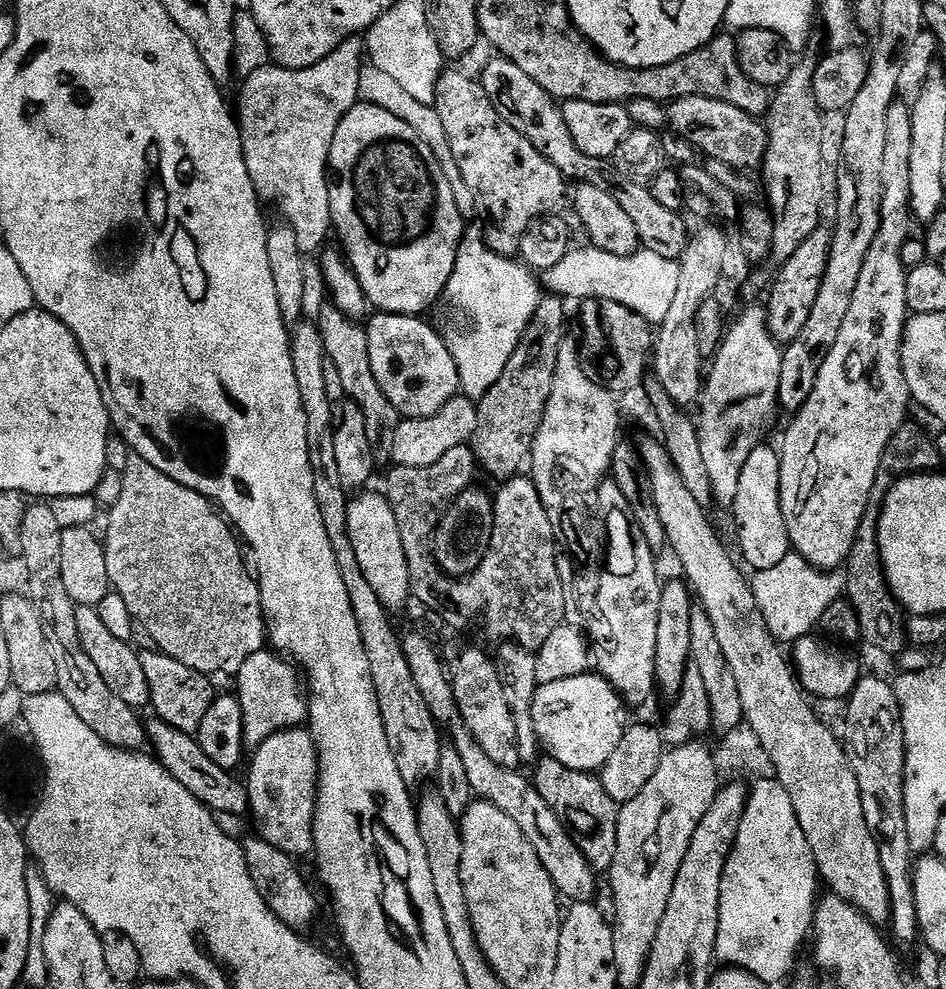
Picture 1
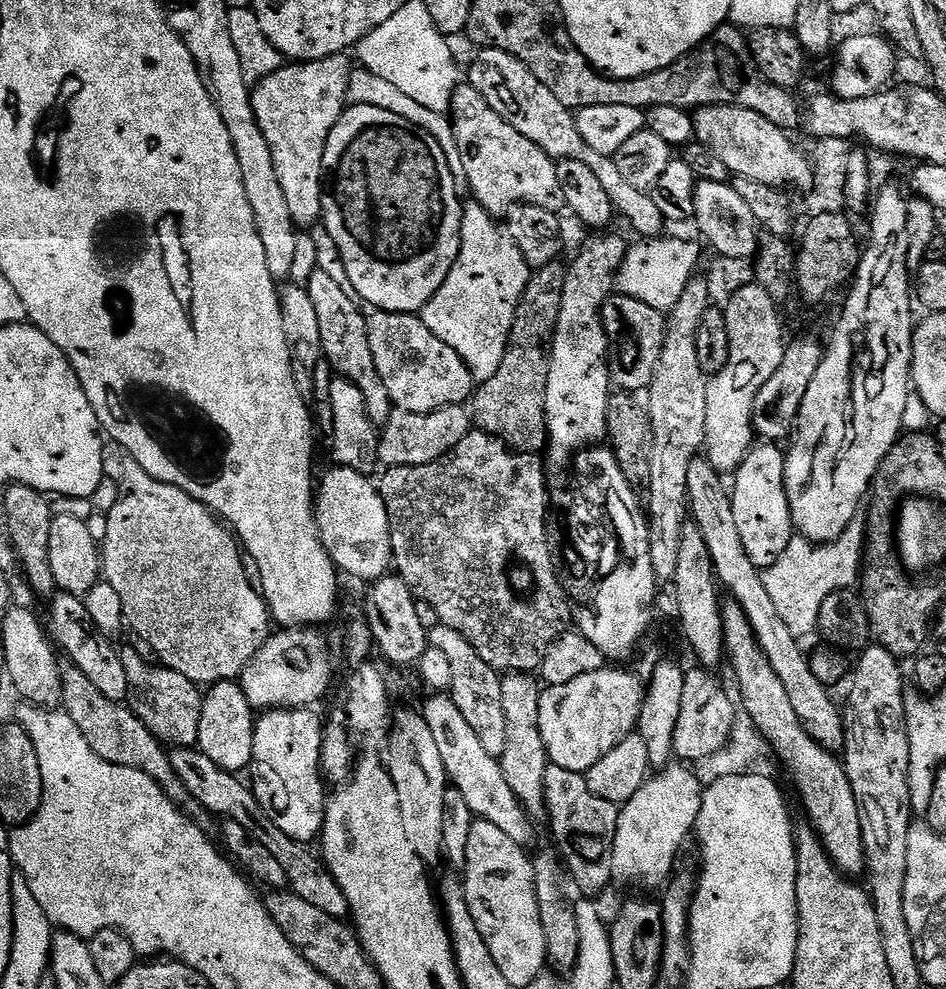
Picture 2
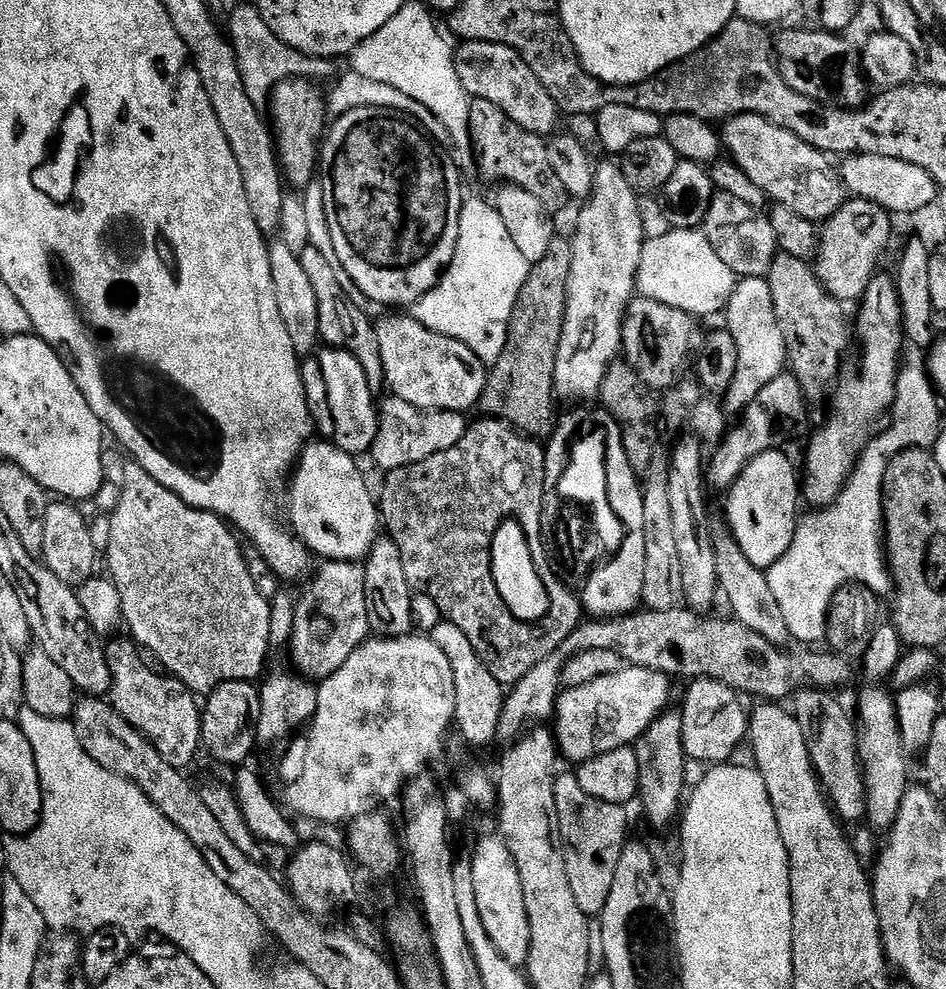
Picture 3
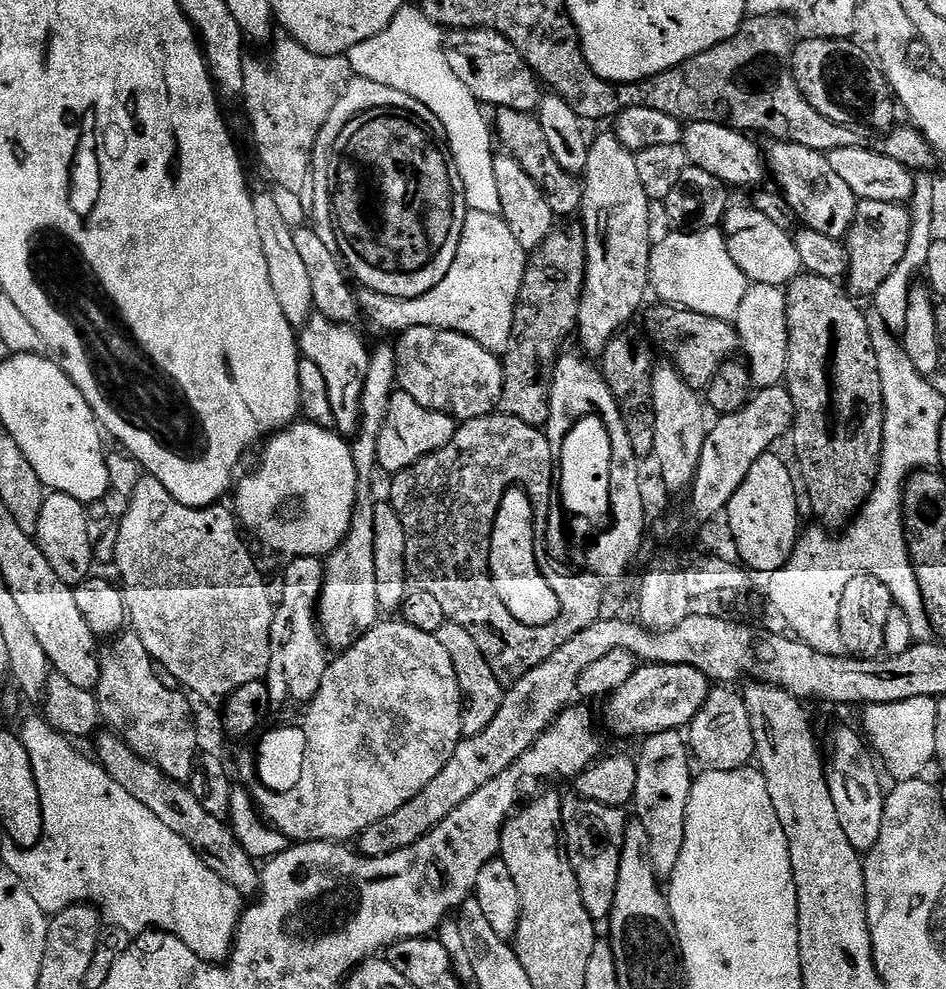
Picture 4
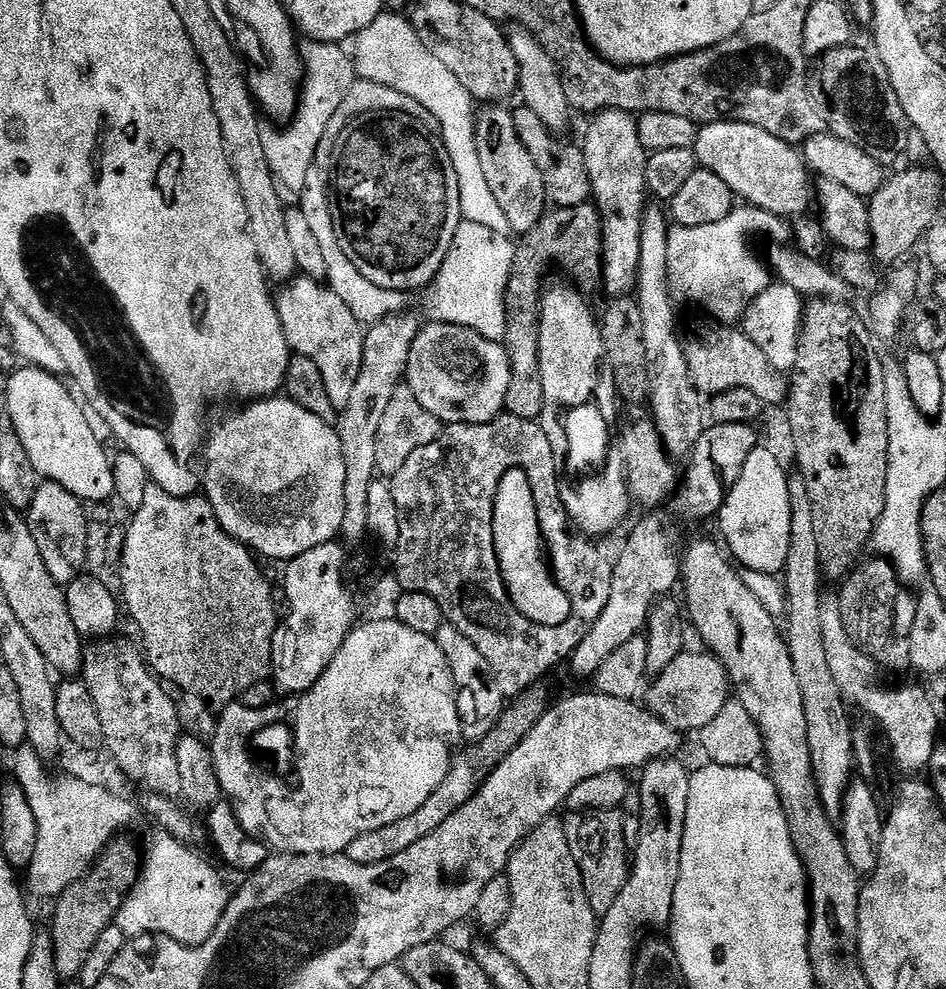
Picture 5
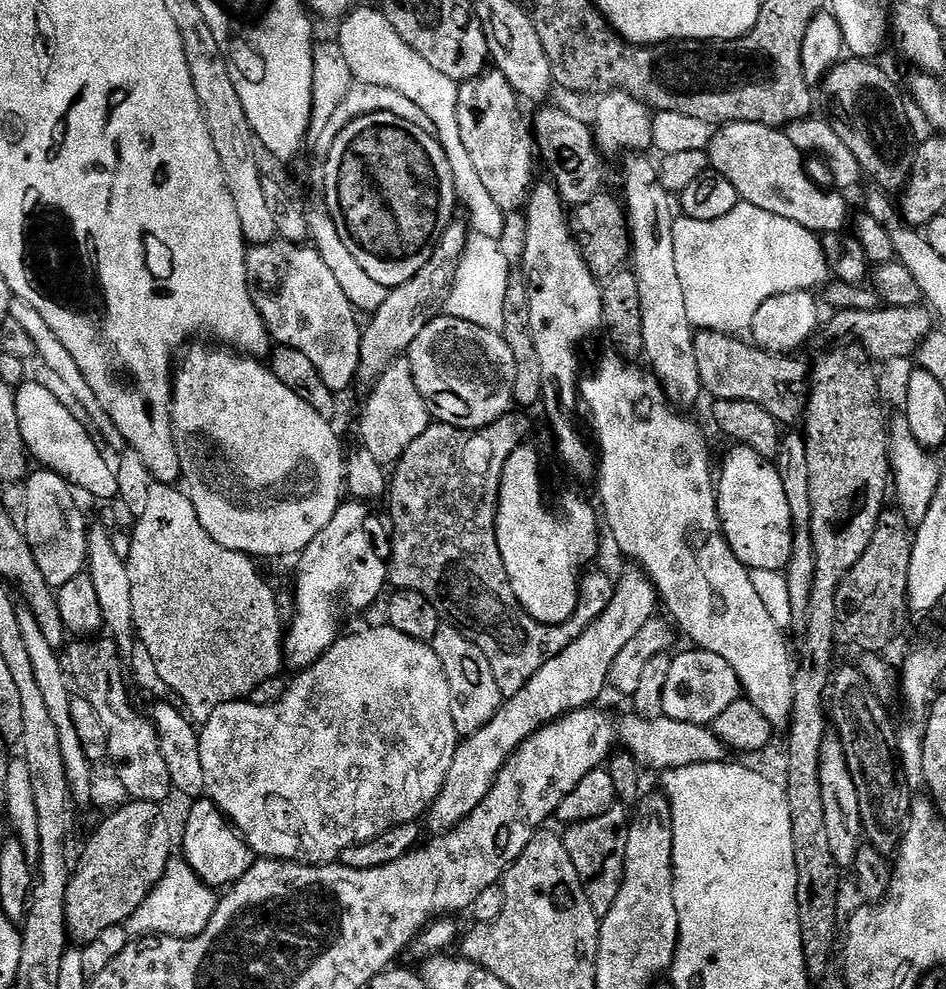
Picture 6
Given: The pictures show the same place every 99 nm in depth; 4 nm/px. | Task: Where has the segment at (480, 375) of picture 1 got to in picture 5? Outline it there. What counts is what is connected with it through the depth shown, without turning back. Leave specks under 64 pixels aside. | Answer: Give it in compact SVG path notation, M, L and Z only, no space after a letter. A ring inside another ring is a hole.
M315 160L310 166L310 170L307 171L306 184L299 193L298 207L302 210L302 214L306 214L306 223L310 225L310 231L314 233L314 239L318 241L318 246L322 250L322 258L326 261L326 283L328 287L334 290L334 294L338 294L338 298L342 298L342 302L346 302L350 314L354 314L354 318L358 318L360 324L371 326L377 324L379 320L385 320L387 316L398 316L405 311L405 293L398 290L386 290L382 286L374 286L374 282L370 282L370 278L366 278L362 274L362 270L358 270L358 266L354 266L354 262L350 262L350 258L346 258L346 250L342 250L342 246L338 242L338 234L334 231L330 176L322 162ZM461 219L458 230L454 234L452 248L442 262L439 274L427 289L429 321L437 324L453 324L466 326L487 340L503 341L506 334L506 306L504 295L510 278L510 270L514 266L516 244L508 236L494 234L494 230L482 226L478 222Z

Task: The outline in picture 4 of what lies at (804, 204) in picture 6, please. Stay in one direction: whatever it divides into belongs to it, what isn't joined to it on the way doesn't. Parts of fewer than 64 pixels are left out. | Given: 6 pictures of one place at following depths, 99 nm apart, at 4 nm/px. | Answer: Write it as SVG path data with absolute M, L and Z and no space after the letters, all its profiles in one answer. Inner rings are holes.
M714 122L685 123L682 128L682 145L688 155L691 167L706 170L706 174L714 174L723 184L740 188L763 185L766 180L766 156L755 144L751 135L737 132L735 128L727 128Z

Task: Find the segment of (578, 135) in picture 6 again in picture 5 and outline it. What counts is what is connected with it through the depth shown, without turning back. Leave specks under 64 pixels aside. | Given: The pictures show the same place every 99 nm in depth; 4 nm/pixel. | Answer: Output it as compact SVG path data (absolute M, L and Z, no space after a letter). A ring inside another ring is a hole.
M523 106L517 107L512 112L514 118L514 130L518 130L518 138L522 138L522 146L530 150L530 158L534 158L534 166L542 173L542 182L546 186L546 194L549 201L557 208L566 206L578 206L587 204L592 200L592 187L590 186L590 174L586 170L586 158L583 147L579 143L571 144L557 133L551 132L534 114L534 110Z

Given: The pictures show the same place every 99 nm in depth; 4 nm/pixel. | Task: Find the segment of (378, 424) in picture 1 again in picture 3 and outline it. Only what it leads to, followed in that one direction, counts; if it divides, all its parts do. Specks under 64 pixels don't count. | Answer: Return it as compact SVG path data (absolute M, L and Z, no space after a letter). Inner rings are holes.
M309 246L300 254L300 261L303 268L306 269L311 284L314 285L314 294L318 297L318 326L321 341L327 347L341 348L354 354L354 358L362 362L362 370L366 370L366 382L370 382L370 390L374 394L385 391L382 349L378 346L375 323L371 319L368 321L367 314L351 300L353 297L350 293L342 290L338 282L338 273L330 266L330 261L322 253Z

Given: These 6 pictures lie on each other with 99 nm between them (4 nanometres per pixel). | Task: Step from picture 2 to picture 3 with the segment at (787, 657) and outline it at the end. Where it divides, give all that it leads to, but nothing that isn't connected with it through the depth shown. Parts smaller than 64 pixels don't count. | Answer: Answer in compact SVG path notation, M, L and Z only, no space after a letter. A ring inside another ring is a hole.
M727 526L713 527L712 541L714 542L714 559L718 565L719 591L728 599L732 607L731 615L742 626L754 630L754 634L762 634L766 642L784 646L792 640L790 630L786 626L786 618L782 618L782 610L778 607L773 592L770 590L765 569L754 566L746 554L742 554L742 546L734 538L731 528ZM805 686L795 693L790 711L795 716L798 726L802 726L802 735L806 738L806 750L810 750L816 776L837 817L845 825L856 824L859 820L865 819L868 810L864 771L858 754L856 721L832 696L835 695L823 688Z

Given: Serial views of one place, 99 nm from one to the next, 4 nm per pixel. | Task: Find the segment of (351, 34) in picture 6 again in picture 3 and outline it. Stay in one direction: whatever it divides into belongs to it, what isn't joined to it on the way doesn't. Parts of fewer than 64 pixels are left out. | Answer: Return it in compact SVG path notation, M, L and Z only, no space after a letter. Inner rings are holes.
M409 2L402 6L402 10L398 10L398 14L394 14L386 26L382 26L382 30L370 34L370 38L363 40L351 52L350 68L374 82L383 82L385 86L394 86L394 90L402 90L402 94L414 98L414 102L422 102L422 106L426 106L426 110L430 110L430 114L434 114L434 118L446 126L448 140L456 147L456 167L461 173L468 174L474 168L470 134L472 100L458 78L453 45L444 41L445 33L436 29L431 15L433 13L424 2Z

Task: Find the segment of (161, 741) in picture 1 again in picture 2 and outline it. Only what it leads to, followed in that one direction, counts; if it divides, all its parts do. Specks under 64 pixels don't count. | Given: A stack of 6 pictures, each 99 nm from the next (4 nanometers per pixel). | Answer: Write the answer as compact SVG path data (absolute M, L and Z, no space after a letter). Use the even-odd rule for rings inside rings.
M193 746L191 748L173 747L170 755L172 757L172 769L178 774L178 778L182 782L182 786L187 790L189 797L194 801L197 800L202 807L208 812L213 812L219 818L227 818L238 822L245 830L250 830L250 834L254 834L254 838L269 850L270 854L281 863L282 870L286 871L289 891L295 893L296 896L302 898L304 902L309 902L312 906L323 910L331 917L347 919L350 914L349 902L346 900L345 894L342 892L341 886L332 874L330 874L327 865L323 859L316 853L312 852L312 848L298 843L292 836L286 834L276 825L272 816L258 802L258 798L252 793L251 787L247 783L240 781L241 777L235 772L223 772L218 766L214 766L214 762L210 762L210 758L206 758L206 754L202 754L200 749Z

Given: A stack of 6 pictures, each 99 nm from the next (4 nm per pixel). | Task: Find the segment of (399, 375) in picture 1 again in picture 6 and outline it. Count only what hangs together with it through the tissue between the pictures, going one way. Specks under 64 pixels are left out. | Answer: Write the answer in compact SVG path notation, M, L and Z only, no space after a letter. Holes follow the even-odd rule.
M442 314L434 318L434 322L430 322L430 326L418 334L418 338L414 338L406 359L412 367L418 394L422 394L429 412L439 423L469 430L485 428L513 411L514 353L510 351L510 346L506 346L501 333L482 330L482 326L474 326L474 322L462 322L462 318Z

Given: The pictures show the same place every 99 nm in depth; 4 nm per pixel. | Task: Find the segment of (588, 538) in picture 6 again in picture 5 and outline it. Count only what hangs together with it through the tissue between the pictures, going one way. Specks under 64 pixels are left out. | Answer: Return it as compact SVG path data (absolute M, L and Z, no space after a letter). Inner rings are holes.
M521 468L502 474L502 482L498 482L492 533L500 573L517 610L535 624L562 626L562 622L570 618L570 598L560 589L557 577L552 577L552 572L544 561L546 544L540 534L532 483Z

